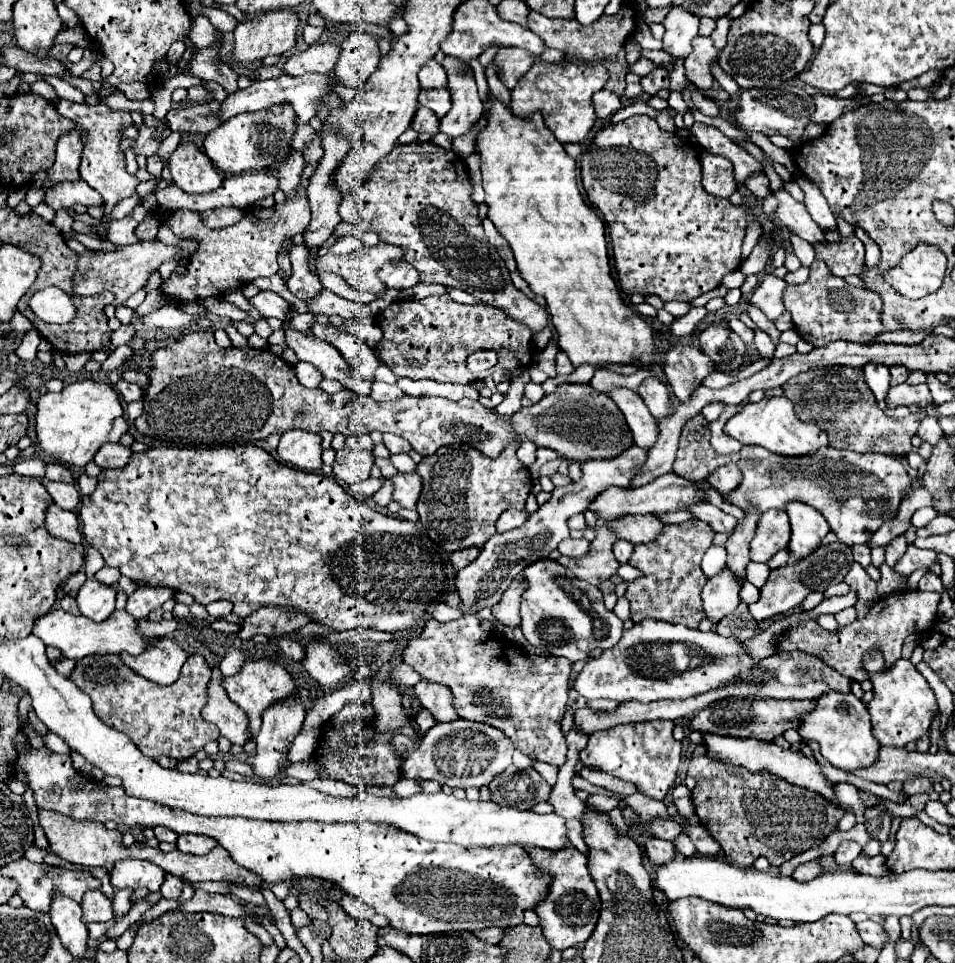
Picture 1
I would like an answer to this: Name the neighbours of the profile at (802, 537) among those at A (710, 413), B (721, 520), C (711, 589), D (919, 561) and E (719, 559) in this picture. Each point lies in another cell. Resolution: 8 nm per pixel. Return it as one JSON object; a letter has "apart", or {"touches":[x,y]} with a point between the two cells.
{"A":"apart","B":"apart","C":"apart","D":"apart","E":"apart"}

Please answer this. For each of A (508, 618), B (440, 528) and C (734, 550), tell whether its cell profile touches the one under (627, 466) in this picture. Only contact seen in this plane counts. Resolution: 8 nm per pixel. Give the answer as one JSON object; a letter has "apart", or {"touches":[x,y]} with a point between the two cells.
{"A":{"touches":[505,590]},"B":{"touches":[489,538]},"C":"apart"}

